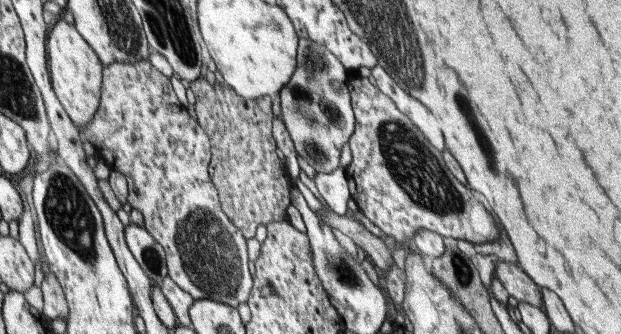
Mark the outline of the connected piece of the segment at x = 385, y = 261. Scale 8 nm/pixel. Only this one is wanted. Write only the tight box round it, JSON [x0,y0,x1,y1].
[316,207,392,269]

